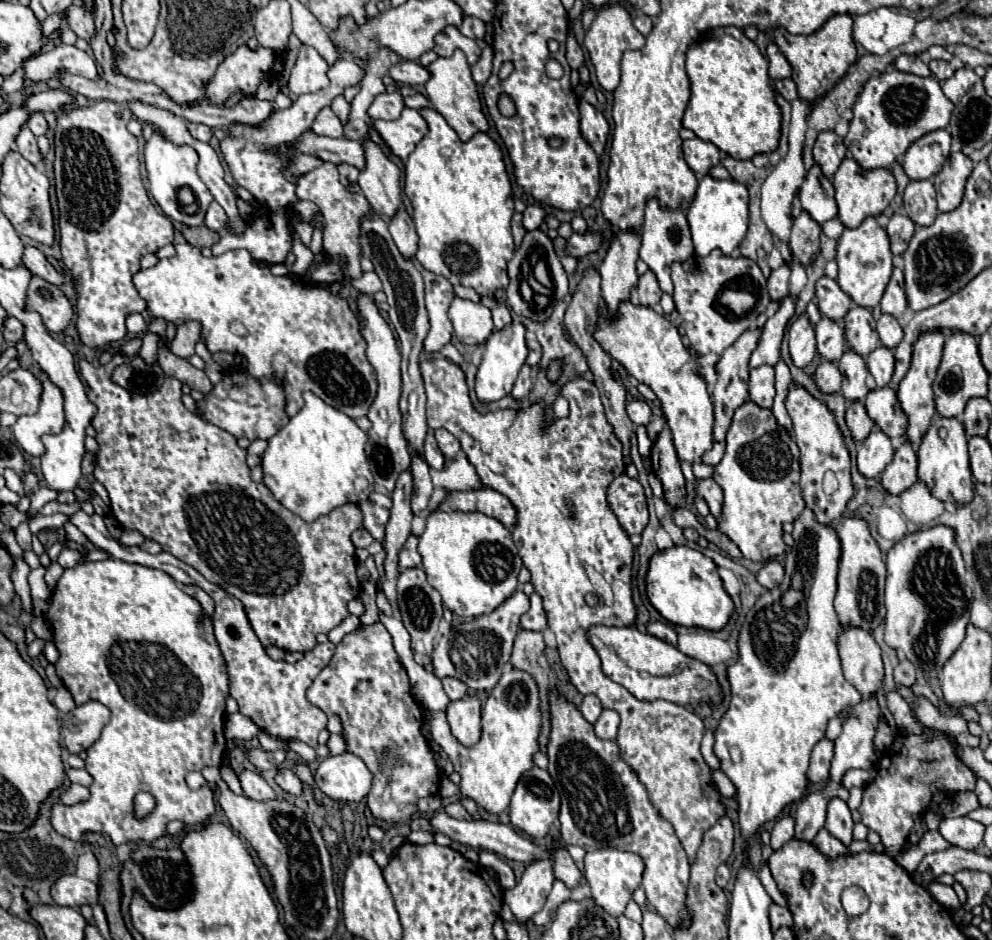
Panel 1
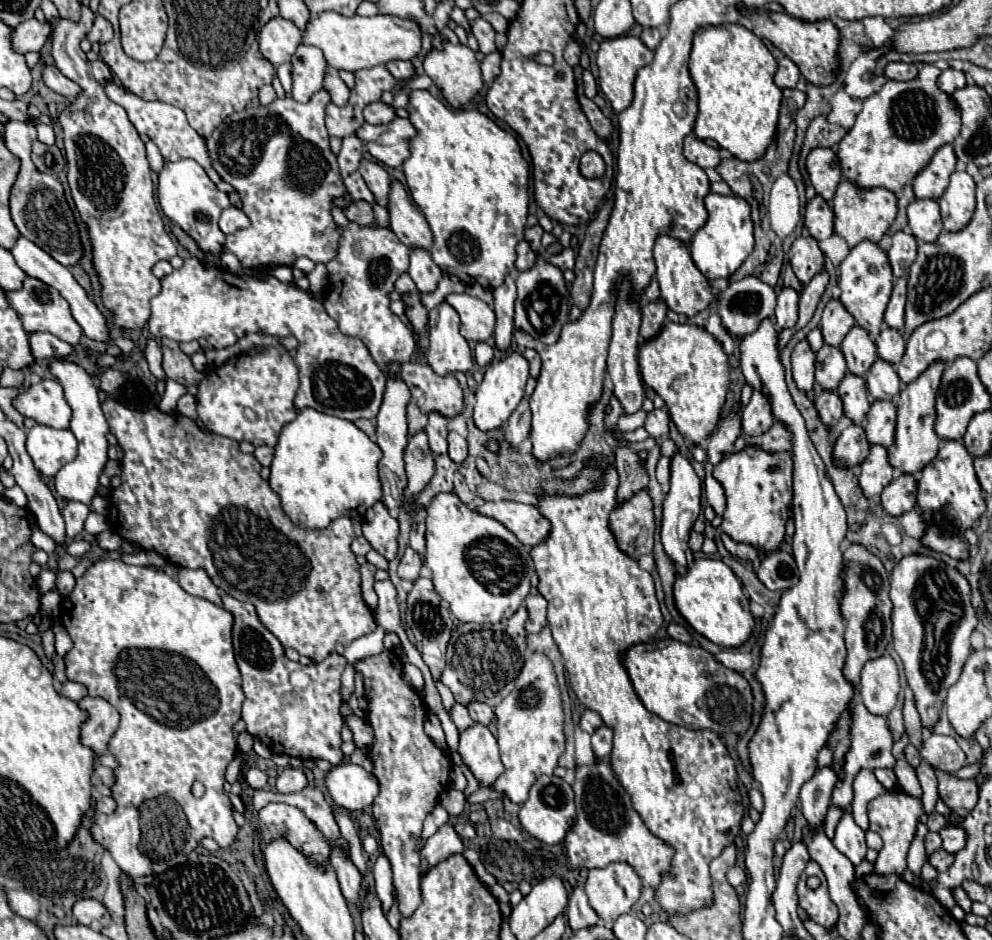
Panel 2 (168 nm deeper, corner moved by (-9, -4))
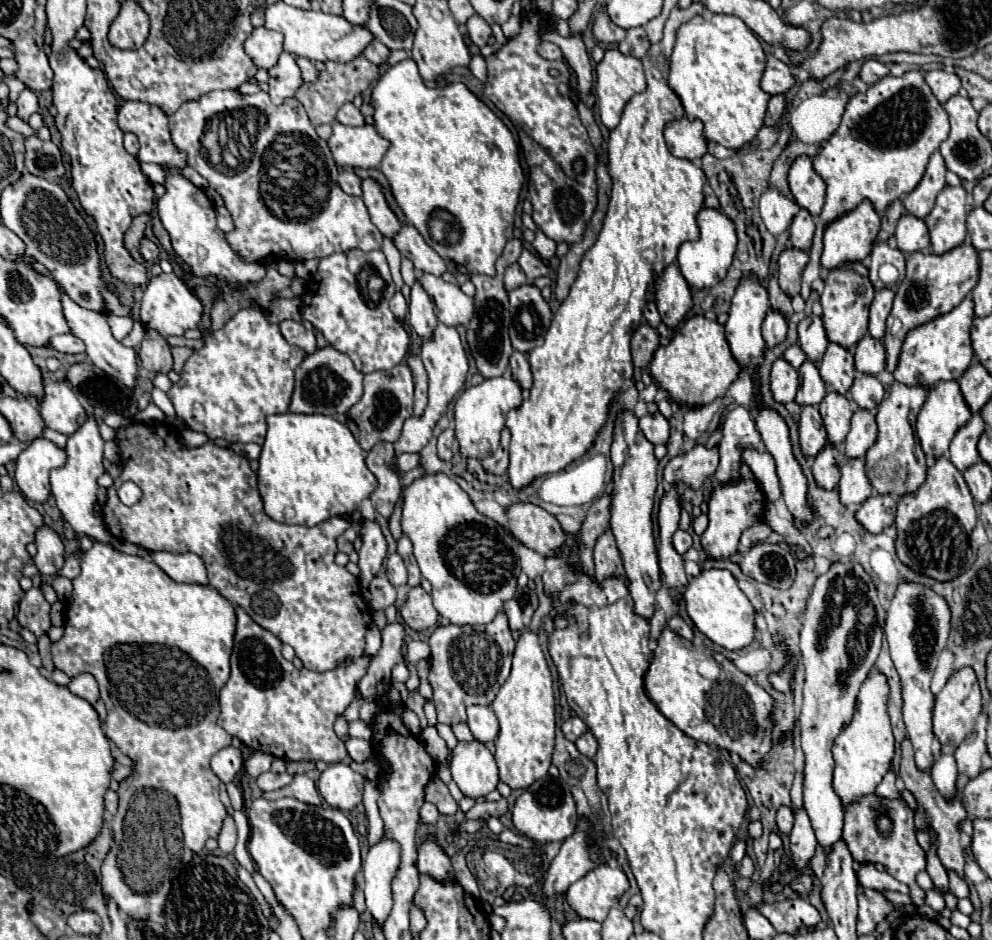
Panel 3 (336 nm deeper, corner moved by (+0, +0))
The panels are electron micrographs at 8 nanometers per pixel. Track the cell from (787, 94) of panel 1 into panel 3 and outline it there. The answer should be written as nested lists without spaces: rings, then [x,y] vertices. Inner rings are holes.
[[[776,95],[770,99],[768,103],[768,111],[766,111],[766,119],[764,119],[764,125],[766,127],[772,127],[784,113],[784,107],[786,107],[786,101],[782,95]]]

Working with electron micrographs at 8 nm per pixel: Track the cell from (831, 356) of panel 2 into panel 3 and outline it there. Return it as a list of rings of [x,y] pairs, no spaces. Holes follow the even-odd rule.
[[[804,361],[804,365],[798,371],[798,379],[800,379],[800,387],[798,387],[798,393],[796,393],[796,403],[800,407],[820,405],[826,391],[824,391],[824,383],[820,383],[818,365]]]

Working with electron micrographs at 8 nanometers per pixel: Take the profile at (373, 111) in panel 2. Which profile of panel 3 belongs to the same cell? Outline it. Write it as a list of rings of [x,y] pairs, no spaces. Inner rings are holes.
[[[346,103],[338,109],[336,113],[336,121],[342,123],[342,125],[352,125],[352,127],[360,127],[364,125],[364,117],[362,113],[352,105],[352,103]]]

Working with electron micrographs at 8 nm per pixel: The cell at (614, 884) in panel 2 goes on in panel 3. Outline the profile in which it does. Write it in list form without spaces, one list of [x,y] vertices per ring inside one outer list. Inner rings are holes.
[[[596,865],[582,879],[570,885],[566,901],[580,919],[594,919],[602,923],[612,907],[628,889],[628,879],[620,867]]]

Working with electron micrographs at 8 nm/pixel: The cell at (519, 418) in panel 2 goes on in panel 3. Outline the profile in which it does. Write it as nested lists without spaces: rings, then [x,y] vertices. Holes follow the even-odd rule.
[[[508,429],[502,431],[502,439],[500,439],[498,451],[492,453],[488,459],[484,459],[482,467],[484,467],[486,473],[506,475],[506,467],[508,467]]]

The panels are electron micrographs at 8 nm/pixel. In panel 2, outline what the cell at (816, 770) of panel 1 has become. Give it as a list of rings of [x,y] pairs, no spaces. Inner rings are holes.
[[[827,765],[827,767],[817,769],[813,779],[809,779],[809,783],[805,783],[805,787],[801,787],[799,799],[801,799],[803,815],[809,823],[809,827],[819,825],[825,819],[835,783],[837,783],[837,775],[835,775],[833,767]]]

